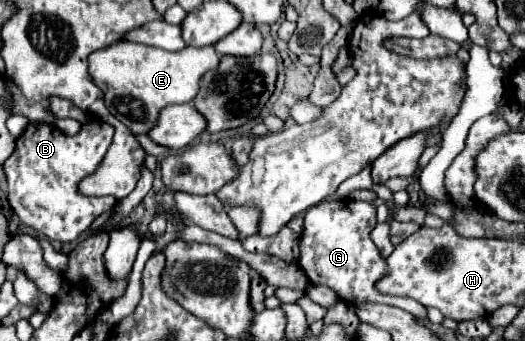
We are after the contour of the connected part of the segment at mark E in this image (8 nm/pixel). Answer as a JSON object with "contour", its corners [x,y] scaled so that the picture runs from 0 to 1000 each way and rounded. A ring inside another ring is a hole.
{"contour":[[[229,120],[171,161],[171,214],[198,267],[202,314],[251,390],[278,396],[301,355],[305,326],[328,302],[362,302],[377,261],[381,226],[415,196],[419,161],[408,138],[354,138],[347,150],[312,150],[270,126]]]}

